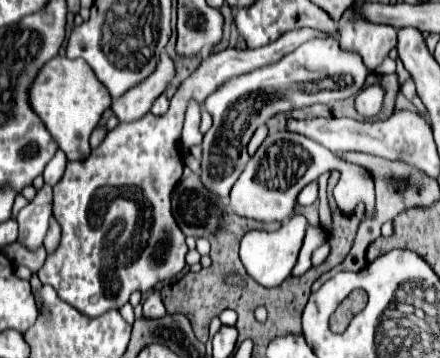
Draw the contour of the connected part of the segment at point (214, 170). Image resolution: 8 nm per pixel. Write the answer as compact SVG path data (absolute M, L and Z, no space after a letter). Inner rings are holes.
M314 38L304 42L294 52L276 64L262 66L250 74L230 78L224 82L210 98L206 98L204 110L214 118L212 128L202 140L202 160L200 160L200 180L212 194L226 198L242 174L248 152L246 144L252 132L270 120L274 114L290 112L296 108L312 104L334 104L336 100L358 94L364 88L364 80L370 70L362 64L362 58L352 52L344 52L334 38Z

